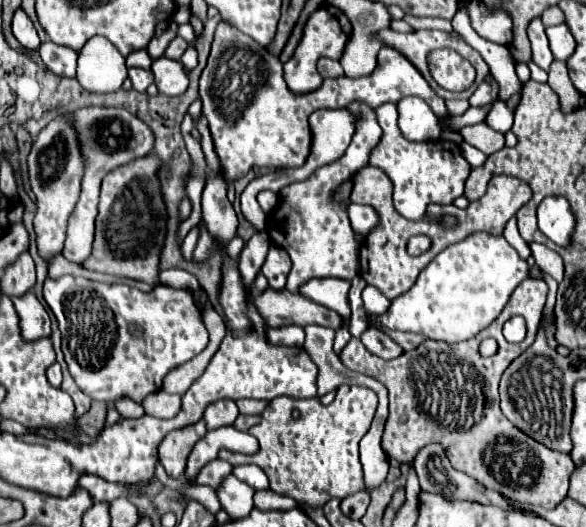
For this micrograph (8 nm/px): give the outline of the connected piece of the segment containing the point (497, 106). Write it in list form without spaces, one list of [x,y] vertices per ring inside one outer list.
[[[497,100],[487,115],[486,123],[501,134],[507,134],[513,126],[513,112],[505,106],[505,101]]]

